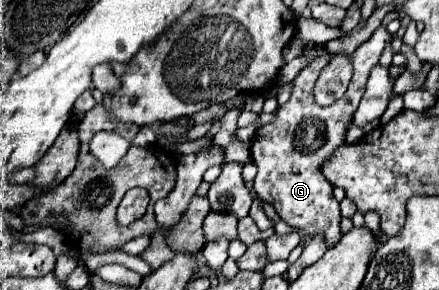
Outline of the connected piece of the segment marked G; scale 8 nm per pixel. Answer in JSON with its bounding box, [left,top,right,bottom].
[250,26,392,248]

